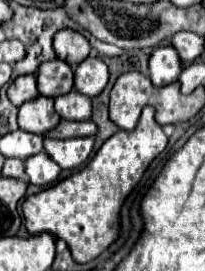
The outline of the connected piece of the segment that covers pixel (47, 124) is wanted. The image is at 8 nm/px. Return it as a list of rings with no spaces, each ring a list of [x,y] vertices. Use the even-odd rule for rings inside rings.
[[[35,97],[31,101],[25,101],[19,107],[19,127],[29,133],[43,135],[45,131],[51,131],[59,123],[59,115],[53,109],[51,97]]]

